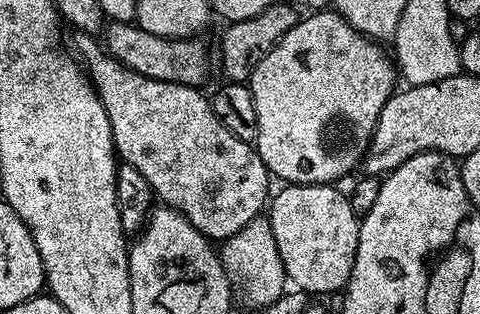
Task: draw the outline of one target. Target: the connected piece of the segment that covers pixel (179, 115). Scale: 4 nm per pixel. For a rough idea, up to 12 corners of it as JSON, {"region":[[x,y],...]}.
{"region":[[71,40],[116,155],[207,239],[260,215],[269,171],[198,87]]}

